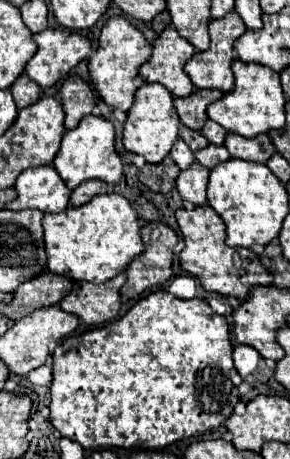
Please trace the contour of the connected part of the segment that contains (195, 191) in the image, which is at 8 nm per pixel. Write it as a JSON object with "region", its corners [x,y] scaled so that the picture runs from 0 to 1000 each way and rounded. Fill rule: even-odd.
{"region":[[[669,353],[655,366],[628,370],[607,388],[607,410],[621,427],[669,449],[697,449],[710,440],[710,401],[724,370],[683,353]]]}

